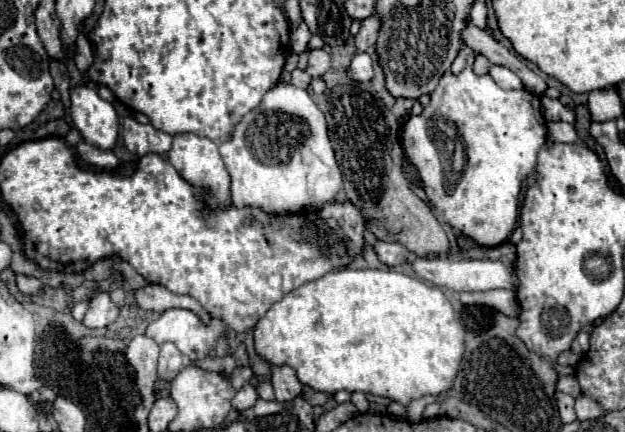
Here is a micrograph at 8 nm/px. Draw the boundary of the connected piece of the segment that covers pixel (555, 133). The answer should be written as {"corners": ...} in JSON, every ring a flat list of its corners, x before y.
{"corners":[[548,122,548,140,552,142,576,142,576,130,568,122]]}

